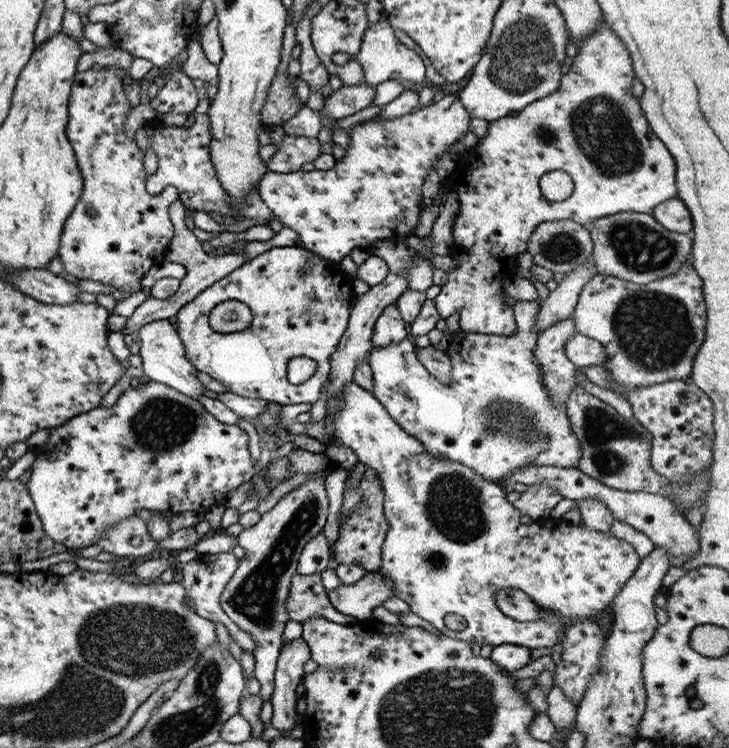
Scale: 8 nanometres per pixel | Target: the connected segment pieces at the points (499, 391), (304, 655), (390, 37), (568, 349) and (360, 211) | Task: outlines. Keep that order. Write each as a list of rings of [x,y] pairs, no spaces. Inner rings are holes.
[[[539,300],[517,301],[510,306],[516,329],[513,334],[477,334],[458,328],[448,340],[444,352],[451,365],[450,383],[441,384],[418,361],[414,345],[406,338],[385,347],[370,350],[366,361],[372,372],[372,395],[384,406],[387,414],[403,432],[418,440],[433,456],[442,456],[470,468],[483,480],[505,488],[508,474],[521,466],[555,466],[577,468],[581,449],[570,429],[566,406],[554,405],[542,381],[540,364],[533,356],[538,336],[534,331]]]
[[[302,638],[290,640],[280,647],[270,696],[270,724],[281,732],[289,732],[295,726],[295,702],[298,700],[295,688],[302,681],[303,664],[308,658],[310,650]]]
[[[384,17],[379,18],[377,22],[365,29],[356,60],[363,72],[363,83],[361,85],[371,88],[385,82],[385,80],[393,80],[404,84],[404,90],[417,92],[423,80],[426,79],[423,60],[412,49],[405,47],[404,44],[395,39],[392,26]]]
[[[577,332],[567,339],[564,351],[566,357],[579,370],[587,366],[603,366],[607,359],[604,348],[599,342]]]
[[[447,94],[443,96],[439,102],[431,103],[426,107],[421,109],[416,108],[416,111],[413,110],[412,113],[404,114],[399,118],[392,120],[377,120],[377,118],[365,121],[359,124],[355,124],[351,130],[349,130],[349,142],[347,147],[345,147],[345,153],[339,160],[335,160],[333,167],[328,170],[317,170],[313,169],[312,171],[300,171],[289,172],[285,174],[279,174],[271,171],[267,171],[259,179],[257,185],[257,192],[265,207],[271,211],[273,216],[277,216],[279,222],[283,223],[283,226],[288,226],[296,232],[299,237],[299,246],[325,258],[335,264],[339,264],[339,261],[347,256],[353,248],[370,248],[374,242],[378,240],[390,240],[393,243],[404,241],[408,235],[413,234],[413,229],[419,220],[419,210],[422,206],[422,194],[421,194],[421,184],[423,184],[423,178],[427,176],[431,166],[434,166],[437,162],[437,158],[445,152],[448,152],[449,146],[453,146],[455,140],[459,140],[469,128],[469,114],[463,108],[463,105],[459,101],[457,95]]]

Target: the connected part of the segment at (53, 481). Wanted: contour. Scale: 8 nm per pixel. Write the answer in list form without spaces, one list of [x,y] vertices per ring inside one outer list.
[[[150,380],[124,390],[112,407],[95,407],[48,429],[47,440],[32,449],[35,459],[26,489],[47,537],[67,549],[87,548],[103,535],[106,526],[141,508],[171,515],[225,505],[229,492],[254,473],[247,438],[236,424],[219,422],[198,400]]]

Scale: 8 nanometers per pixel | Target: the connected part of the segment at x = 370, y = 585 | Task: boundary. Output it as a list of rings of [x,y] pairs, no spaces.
[[[366,573],[352,586],[337,586],[328,590],[331,607],[339,613],[354,617],[356,620],[369,619],[372,610],[382,602],[394,597],[391,581],[378,573]]]

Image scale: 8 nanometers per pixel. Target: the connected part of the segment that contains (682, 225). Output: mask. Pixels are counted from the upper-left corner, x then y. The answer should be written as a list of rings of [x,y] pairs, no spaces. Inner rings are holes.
[[[674,197],[661,202],[651,209],[651,215],[665,230],[690,235],[691,215],[679,198]]]

